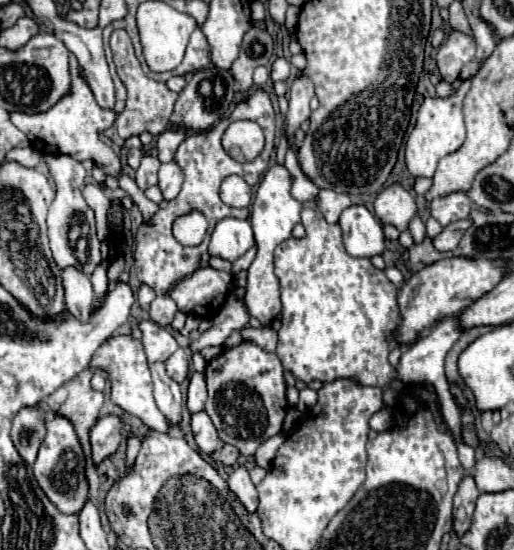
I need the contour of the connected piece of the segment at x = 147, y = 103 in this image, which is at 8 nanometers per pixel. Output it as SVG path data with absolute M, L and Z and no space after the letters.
M114 29L112 37L110 37L110 49L114 53L114 63L116 63L116 71L120 75L120 79L124 81L126 89L128 89L128 101L126 101L126 109L118 115L116 119L116 129L118 135L122 139L130 139L134 135L142 135L144 131L150 135L160 135L166 127L168 127L168 119L174 107L174 101L178 99L178 93L170 91L166 87L166 83L158 83L154 79L148 79L136 59L132 41L128 37L128 33L124 29Z

